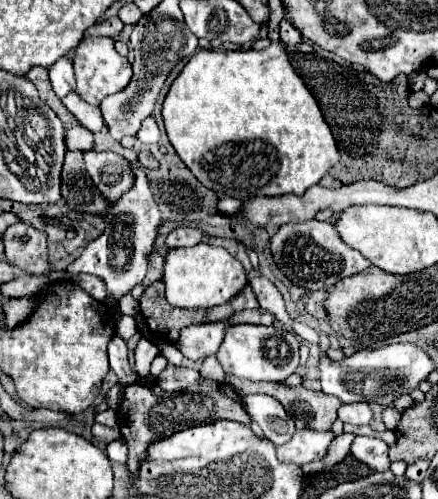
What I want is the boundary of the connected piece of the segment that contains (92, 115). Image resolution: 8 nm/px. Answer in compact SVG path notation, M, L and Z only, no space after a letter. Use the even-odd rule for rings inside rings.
M75 91L69 93L69 95L65 95L61 101L63 101L63 105L67 107L67 111L71 111L71 115L73 115L85 129L89 129L91 133L101 131L101 127L103 127L103 117L101 117L101 109L99 109L99 107L85 103Z

